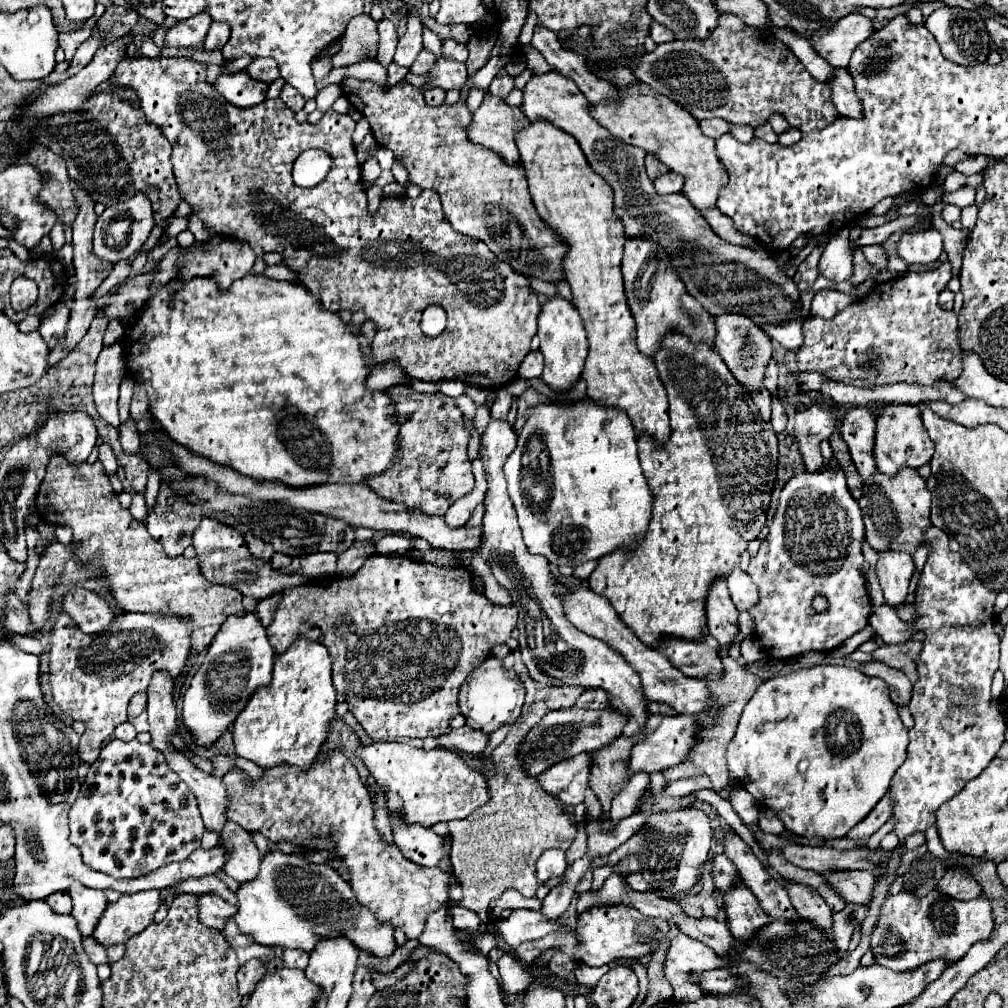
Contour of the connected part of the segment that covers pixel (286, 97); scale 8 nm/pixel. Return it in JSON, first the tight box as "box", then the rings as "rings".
{"box":[280,84,306,113],"rings":[[[285,84],[285,86],[283,86],[280,98],[288,108],[293,110],[294,113],[299,112],[306,103],[305,100],[303,100],[303,96],[299,96],[298,90],[291,88],[291,84]]]}

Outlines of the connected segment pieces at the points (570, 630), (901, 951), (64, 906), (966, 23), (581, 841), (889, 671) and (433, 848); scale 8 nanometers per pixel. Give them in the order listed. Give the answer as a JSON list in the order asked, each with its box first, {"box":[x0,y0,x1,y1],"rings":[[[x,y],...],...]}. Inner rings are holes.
[{"box":[459,418,647,736],"rings":[[[491,418],[481,434],[481,462],[485,468],[485,478],[489,484],[485,496],[485,514],[481,526],[481,544],[473,550],[461,550],[459,558],[467,560],[473,556],[483,556],[491,566],[491,574],[495,580],[509,590],[513,598],[513,606],[519,610],[519,650],[529,674],[541,686],[567,686],[579,684],[583,688],[603,688],[611,696],[611,708],[629,716],[629,724],[623,734],[633,736],[643,730],[647,720],[645,694],[639,682],[639,674],[607,644],[579,632],[563,612],[565,588],[555,580],[555,574],[549,568],[547,558],[529,554],[523,544],[523,536],[519,532],[515,508],[507,494],[507,484],[503,476],[503,464],[509,452],[515,448],[517,436],[507,420]]]},{"box":[871,888,993,970],"rings":[[[937,888],[917,898],[909,890],[889,894],[883,900],[879,922],[871,932],[871,952],[875,960],[889,970],[913,970],[929,960],[945,958],[957,962],[977,940],[985,940],[993,930],[991,902],[985,896],[973,900],[955,900]]]},{"box":[45,892,71,914],"rings":[[[53,892],[45,898],[45,902],[55,910],[55,912],[61,912],[61,914],[69,914],[71,912],[71,896],[69,892]]]},{"box":[925,6,991,66],"rings":[[[943,6],[937,8],[927,20],[925,20],[927,30],[935,36],[937,44],[941,46],[941,52],[947,60],[953,60],[963,66],[973,66],[977,62],[985,62],[989,48],[991,48],[991,38],[985,30],[983,18],[975,10],[965,10],[959,6]]]},{"box":[565,830,587,864],"rings":[[[579,830],[579,832],[577,832],[577,838],[573,840],[573,844],[571,844],[571,846],[567,848],[567,852],[565,852],[567,862],[571,864],[573,860],[581,858],[581,856],[585,854],[585,846],[587,846],[587,834],[585,834],[585,830]]]},{"box":[859,660,911,706],"rings":[[[873,660],[873,662],[861,662],[859,670],[865,672],[865,674],[869,674],[869,676],[877,676],[883,682],[887,682],[891,700],[895,704],[899,704],[899,706],[907,704],[907,700],[911,696],[911,682],[907,680],[907,676],[901,670],[891,668],[887,664],[883,664],[883,662],[877,662],[877,660]]]},{"box":[391,814,447,866],"rings":[[[391,814],[391,830],[403,856],[419,866],[437,866],[437,862],[447,854],[441,836],[421,824],[405,822],[399,814]]]}]

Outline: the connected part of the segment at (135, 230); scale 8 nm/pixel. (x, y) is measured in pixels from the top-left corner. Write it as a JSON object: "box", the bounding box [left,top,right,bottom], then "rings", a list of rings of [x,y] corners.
{"box":[93,192,155,264],"rings":[[[137,192],[129,200],[105,208],[105,212],[97,218],[95,236],[93,236],[93,254],[111,264],[119,260],[129,260],[143,246],[153,226],[155,226],[155,220],[151,212],[151,202],[143,192]]]}

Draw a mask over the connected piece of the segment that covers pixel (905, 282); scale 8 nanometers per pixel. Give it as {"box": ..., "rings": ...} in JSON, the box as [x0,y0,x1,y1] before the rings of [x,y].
{"box":[797,260,959,386],"rings":[[[949,260],[939,262],[933,270],[923,272],[907,272],[891,282],[881,282],[873,288],[873,292],[843,312],[839,312],[831,320],[823,320],[817,316],[809,316],[803,324],[803,348],[797,352],[797,364],[801,372],[827,372],[831,380],[853,384],[853,386],[879,386],[893,382],[935,382],[939,378],[947,382],[955,382],[959,376],[959,360],[955,360],[955,352],[959,352],[957,314],[949,310],[941,310],[937,304],[937,294],[951,280],[951,264]]]}

